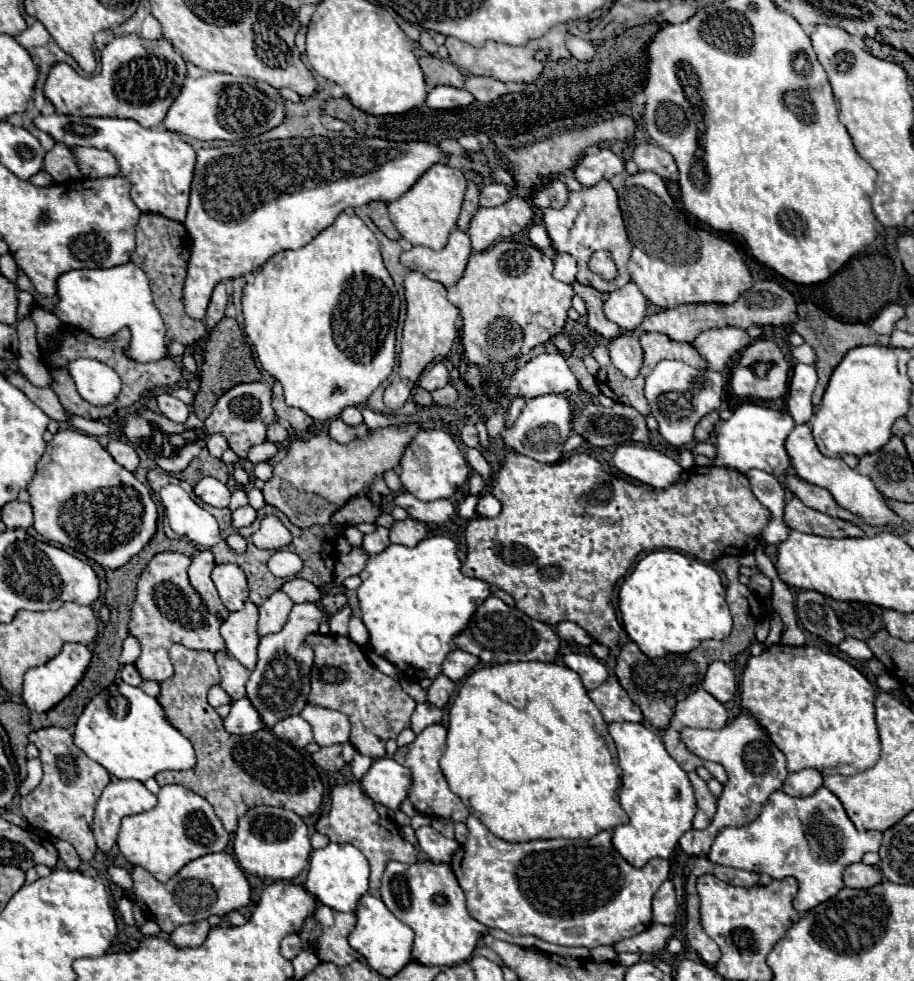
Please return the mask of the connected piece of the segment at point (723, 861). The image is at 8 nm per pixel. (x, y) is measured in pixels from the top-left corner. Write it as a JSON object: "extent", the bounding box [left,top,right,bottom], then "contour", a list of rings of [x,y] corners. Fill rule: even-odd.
{"extent":[708,787,882,913],"contour":[[[826,787],[816,789],[814,795],[808,797],[788,797],[782,791],[774,791],[768,799],[768,803],[762,807],[762,813],[756,821],[744,825],[744,827],[728,827],[722,829],[708,853],[708,859],[712,863],[724,865],[724,867],[734,867],[734,869],[746,869],[754,873],[768,873],[772,879],[784,879],[784,877],[794,877],[798,881],[798,893],[794,899],[794,909],[804,913],[814,909],[816,905],[824,903],[826,899],[834,897],[842,887],[842,875],[844,869],[852,863],[858,863],[864,853],[868,851],[878,851],[882,843],[882,833],[878,831],[858,831],[854,823],[848,819],[840,799],[828,791]]]}

